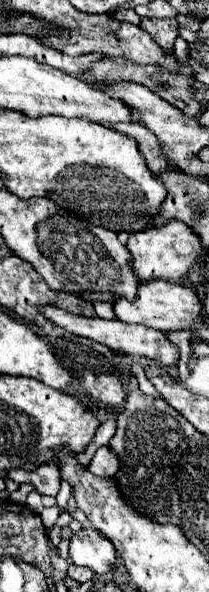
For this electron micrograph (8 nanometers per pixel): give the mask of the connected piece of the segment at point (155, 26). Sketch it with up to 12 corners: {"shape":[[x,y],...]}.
{"shape":[[141,20],[141,30],[153,36],[165,52],[177,38],[177,20]]}

